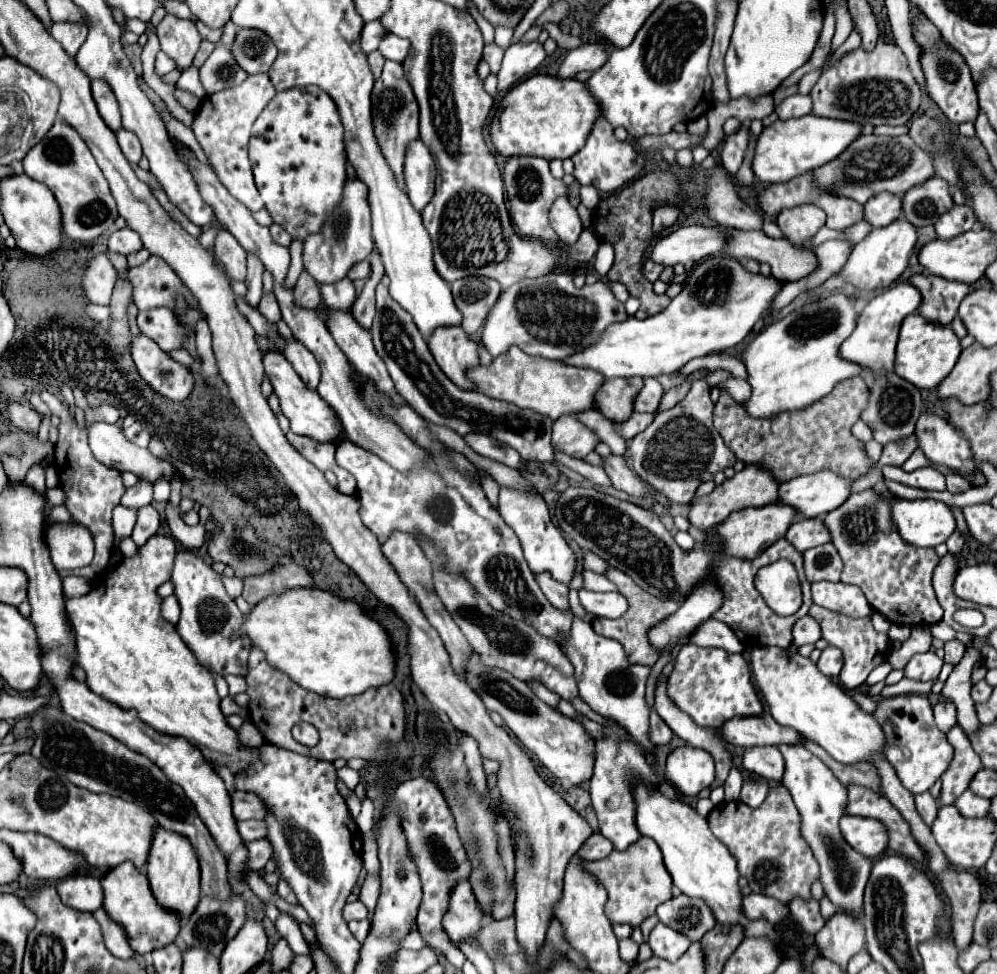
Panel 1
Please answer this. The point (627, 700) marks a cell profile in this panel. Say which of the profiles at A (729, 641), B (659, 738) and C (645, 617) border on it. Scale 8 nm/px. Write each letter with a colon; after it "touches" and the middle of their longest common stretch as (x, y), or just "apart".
A: apart
B: touches (649, 729)
C: touches (621, 645)

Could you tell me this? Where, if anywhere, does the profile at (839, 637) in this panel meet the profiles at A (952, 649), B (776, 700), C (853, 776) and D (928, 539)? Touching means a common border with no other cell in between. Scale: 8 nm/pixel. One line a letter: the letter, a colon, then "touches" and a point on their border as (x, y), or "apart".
A: apart
B: touches (840, 685)
C: apart
D: apart

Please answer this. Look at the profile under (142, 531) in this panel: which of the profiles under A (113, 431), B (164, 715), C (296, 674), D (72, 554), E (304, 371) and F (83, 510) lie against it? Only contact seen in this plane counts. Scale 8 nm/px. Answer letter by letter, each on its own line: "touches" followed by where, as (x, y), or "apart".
A: apart
B: touches (147, 540)
C: apart
D: apart
E: apart
F: apart

